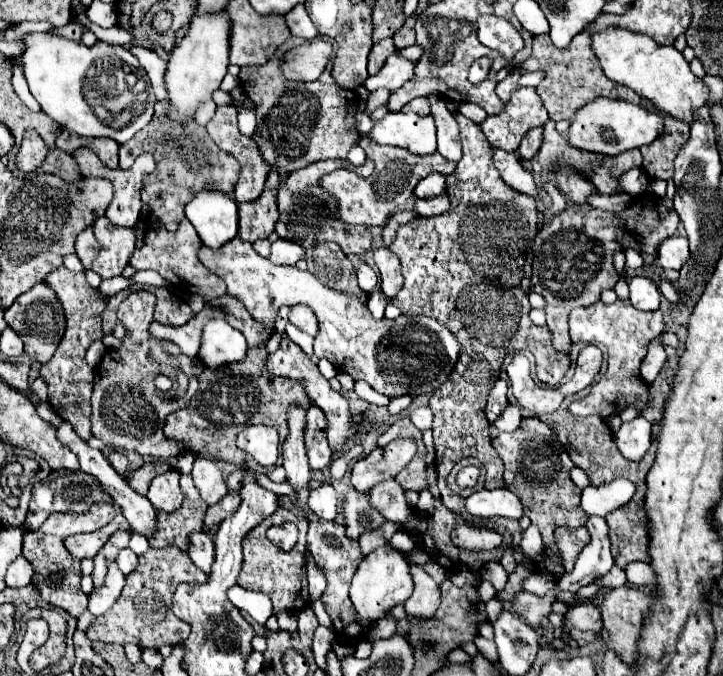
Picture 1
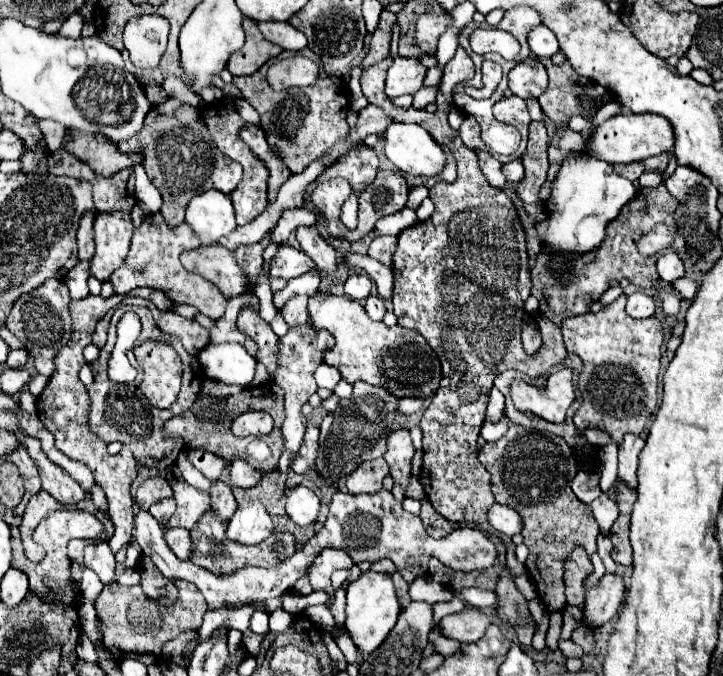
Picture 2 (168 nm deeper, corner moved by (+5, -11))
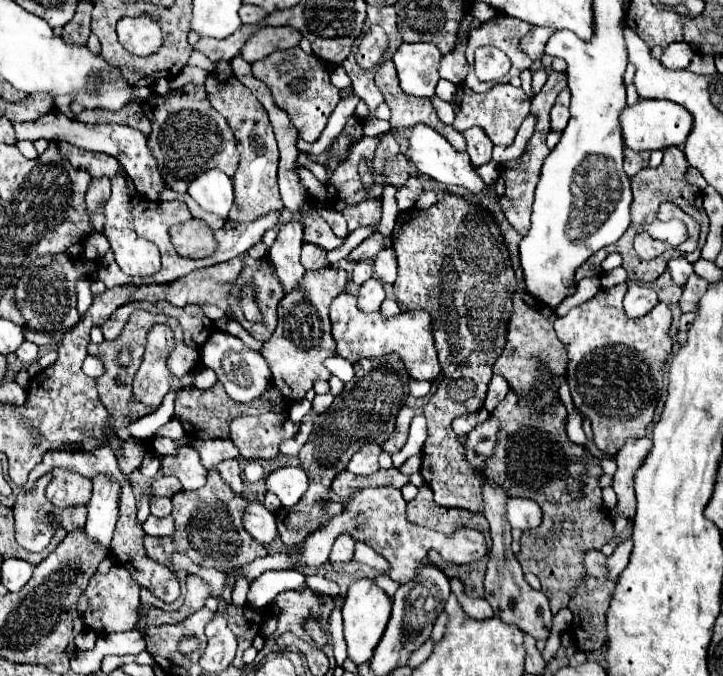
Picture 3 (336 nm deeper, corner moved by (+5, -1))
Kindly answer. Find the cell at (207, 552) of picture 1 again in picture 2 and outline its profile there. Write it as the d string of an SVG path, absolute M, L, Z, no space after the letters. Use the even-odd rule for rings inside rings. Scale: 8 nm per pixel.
M171 528L171 530L165 530L165 540L169 544L169 548L175 552L175 556L179 556L181 560L189 560L191 558L191 536L189 536L189 530L185 528Z

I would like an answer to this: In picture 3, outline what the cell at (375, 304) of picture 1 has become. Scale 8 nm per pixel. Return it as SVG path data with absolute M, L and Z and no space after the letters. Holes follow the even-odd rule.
M374 278L367 280L361 288L359 288L359 310L363 312L375 312L379 310L381 302L386 298L386 294L382 284Z

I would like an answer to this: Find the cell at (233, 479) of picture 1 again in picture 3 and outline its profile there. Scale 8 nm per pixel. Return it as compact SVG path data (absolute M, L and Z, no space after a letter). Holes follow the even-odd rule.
M275 412L261 416L239 416L231 422L231 436L245 458L271 460L279 454L279 442L285 440L285 418Z

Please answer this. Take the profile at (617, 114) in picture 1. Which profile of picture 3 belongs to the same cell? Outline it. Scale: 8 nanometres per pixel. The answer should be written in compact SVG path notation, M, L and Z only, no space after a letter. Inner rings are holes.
M641 100L635 106L627 106L621 116L625 146L631 150L665 150L669 146L683 146L691 128L693 116L683 106L671 100Z

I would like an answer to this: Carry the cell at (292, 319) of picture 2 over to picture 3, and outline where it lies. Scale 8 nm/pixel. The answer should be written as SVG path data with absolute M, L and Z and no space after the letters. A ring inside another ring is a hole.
M291 220L287 224L281 224L277 230L277 240L269 248L269 258L275 264L277 276L287 290L295 290L299 282L303 280L305 268L299 262L303 244L303 224L297 220Z

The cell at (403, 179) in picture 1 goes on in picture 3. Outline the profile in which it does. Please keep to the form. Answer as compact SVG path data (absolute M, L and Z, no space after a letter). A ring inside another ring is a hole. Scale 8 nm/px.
M367 198L355 206L347 207L342 214L346 218L349 232L362 226L375 225L381 220L382 201Z

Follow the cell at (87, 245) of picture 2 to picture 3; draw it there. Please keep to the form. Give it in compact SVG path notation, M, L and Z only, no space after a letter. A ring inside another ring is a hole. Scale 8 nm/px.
M93 178L89 182L89 190L87 190L87 208L89 208L89 214L91 214L91 220L93 220L93 226L95 230L103 230L103 224L105 224L105 202L111 194L111 184L109 184L109 178Z

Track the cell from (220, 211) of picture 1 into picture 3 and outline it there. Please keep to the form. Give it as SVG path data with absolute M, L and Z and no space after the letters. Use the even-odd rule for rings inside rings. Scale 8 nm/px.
M213 168L199 174L189 184L187 192L207 212L227 218L227 212L233 204L233 186L231 186L231 178L225 172Z

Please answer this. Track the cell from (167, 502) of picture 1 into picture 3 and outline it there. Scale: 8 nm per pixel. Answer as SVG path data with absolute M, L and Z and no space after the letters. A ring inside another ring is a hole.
M153 496L151 500L151 514L157 518L165 518L171 514L171 498L161 498L161 496Z

